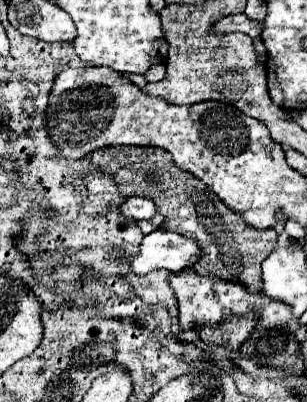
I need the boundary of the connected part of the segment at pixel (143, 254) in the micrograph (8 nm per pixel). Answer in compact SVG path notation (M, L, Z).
M160 229L144 235L136 255L128 255L122 247L110 247L108 253L110 261L128 259L128 265L136 275L148 275L156 269L168 269L176 273L186 267L192 267L198 255L200 249L192 239Z

